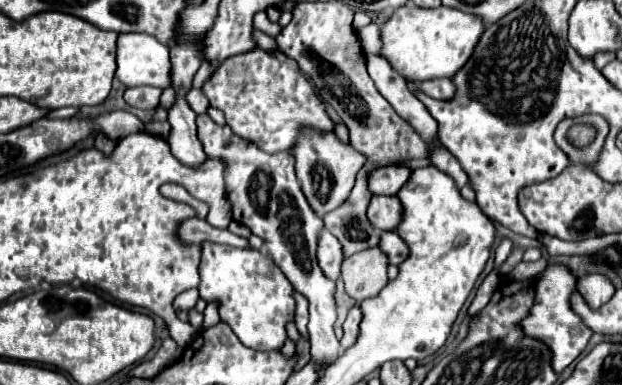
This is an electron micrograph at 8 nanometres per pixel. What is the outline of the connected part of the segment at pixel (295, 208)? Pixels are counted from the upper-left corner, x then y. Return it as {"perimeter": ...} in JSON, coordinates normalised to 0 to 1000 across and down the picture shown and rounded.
{"perimeter":[[[333,294],[317,299],[317,356],[330,403],[355,408],[365,429],[362,470],[375,532],[375,569],[426,626],[426,657],[471,735],[474,756],[497,782],[500,927],[506,938],[523,938],[523,953],[532,948],[548,912],[545,881],[535,865],[535,839],[542,829],[539,735],[519,714],[510,683],[510,626],[519,595],[519,569],[497,538],[484,501],[471,439],[471,408],[458,392],[420,392],[410,371],[378,351],[365,319],[349,325]]]}

